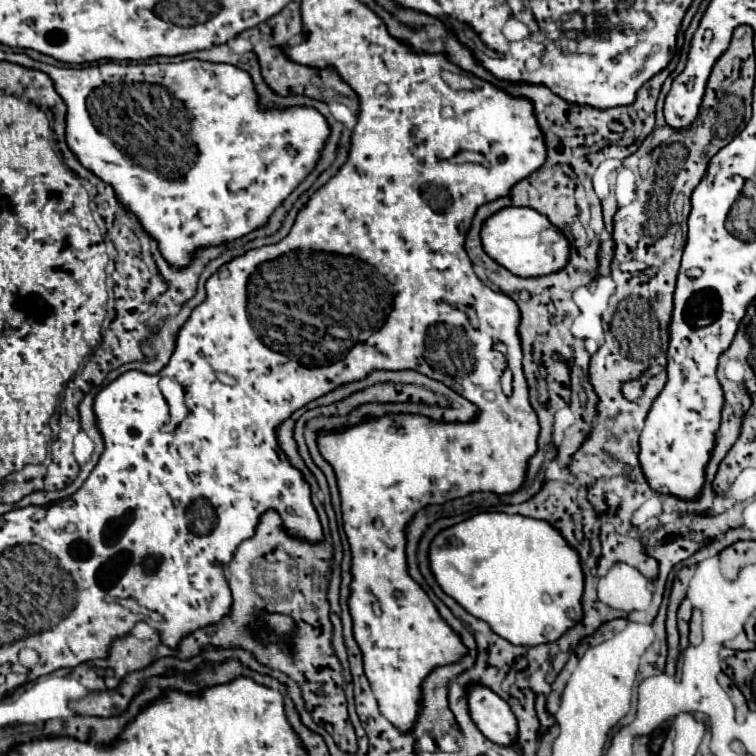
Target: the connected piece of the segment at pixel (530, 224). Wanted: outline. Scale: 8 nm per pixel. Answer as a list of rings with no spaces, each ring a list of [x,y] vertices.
[[[505,207],[485,219],[481,227],[481,243],[485,253],[501,267],[519,277],[541,277],[555,273],[567,265],[569,243],[563,235],[557,241],[547,241],[547,235],[555,231],[551,221],[531,207]]]

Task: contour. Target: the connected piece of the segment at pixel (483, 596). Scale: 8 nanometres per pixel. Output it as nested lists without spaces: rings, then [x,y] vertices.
[[[497,511],[477,513],[449,533],[435,535],[429,567],[449,597],[513,645],[553,643],[583,617],[579,555],[547,521]]]

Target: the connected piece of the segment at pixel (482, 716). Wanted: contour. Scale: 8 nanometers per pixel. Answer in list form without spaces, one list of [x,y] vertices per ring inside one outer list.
[[[485,685],[467,687],[467,705],[479,731],[497,745],[511,745],[517,737],[517,721],[509,705]]]

